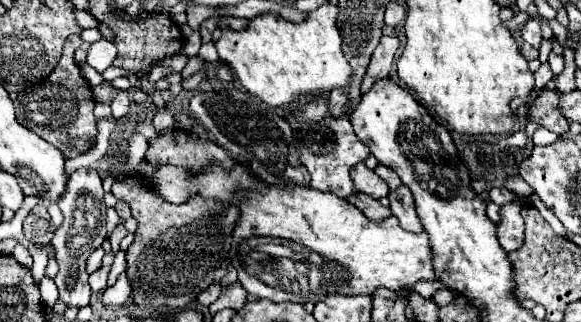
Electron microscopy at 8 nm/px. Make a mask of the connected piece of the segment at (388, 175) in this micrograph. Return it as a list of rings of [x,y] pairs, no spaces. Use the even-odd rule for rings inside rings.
[[[378,164],[374,172],[376,172],[376,174],[378,174],[378,176],[380,176],[380,178],[382,178],[386,184],[388,184],[388,188],[390,188],[390,190],[394,190],[394,188],[398,188],[398,186],[402,184],[402,182],[400,182],[400,178],[398,178],[398,176],[396,176],[392,170],[384,168],[382,164]]]

